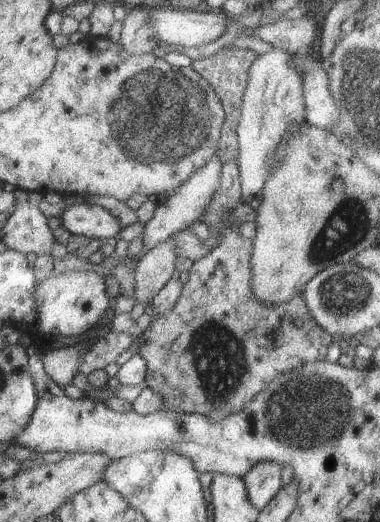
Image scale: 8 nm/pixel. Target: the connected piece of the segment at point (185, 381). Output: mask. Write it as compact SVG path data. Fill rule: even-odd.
M228 161L222 165L218 189L201 216L202 223L208 226L212 236L221 235L222 241L208 255L193 263L178 304L166 313L157 313L140 336L138 354L146 361L147 367L144 386L164 399L164 410L200 413L210 421L222 421L228 415L240 413L248 401L264 391L278 375L299 369L310 361L326 360L327 349L334 340L312 319L302 295L276 306L266 305L254 297L250 264L253 241L242 238L238 227L224 225L224 221L230 221L226 217L230 217L232 207L241 200L239 167L237 161Z

